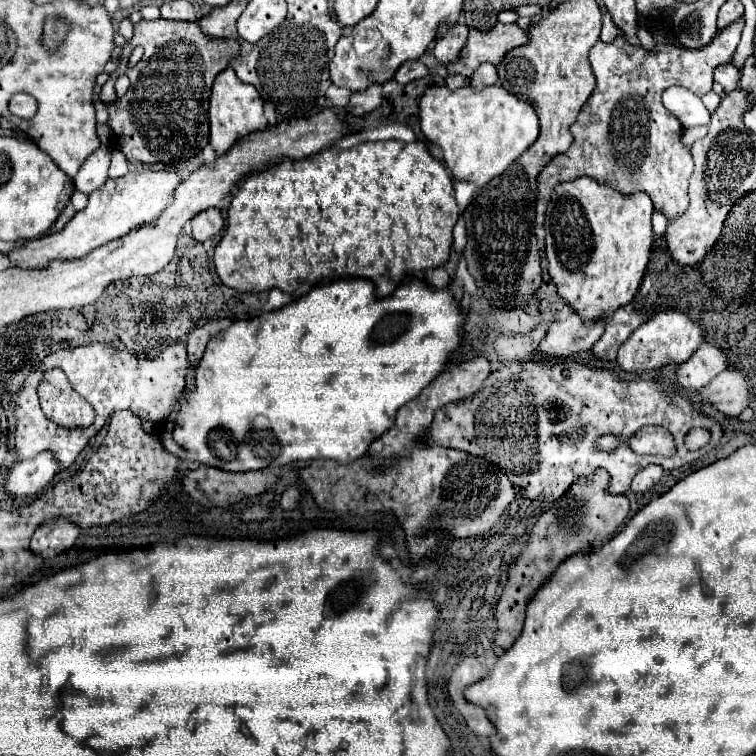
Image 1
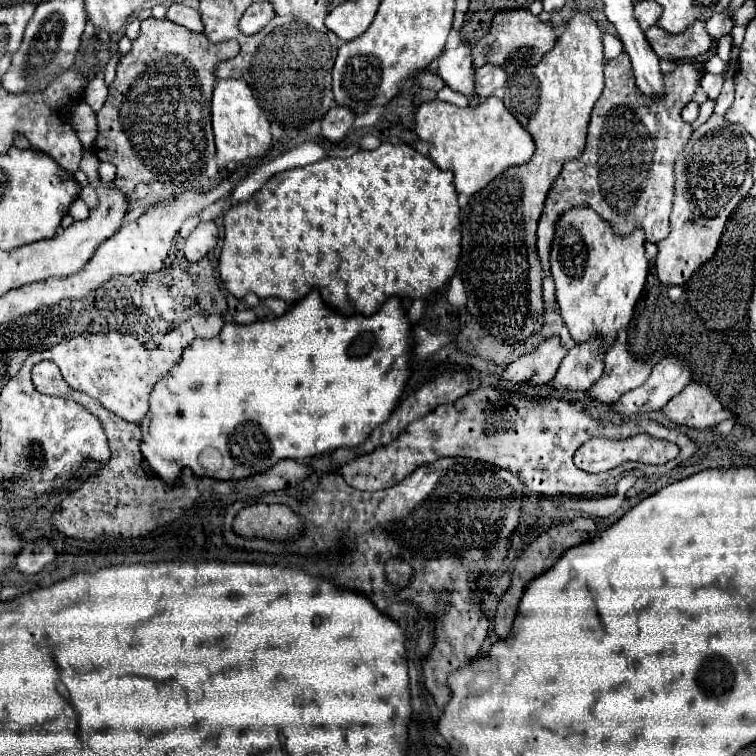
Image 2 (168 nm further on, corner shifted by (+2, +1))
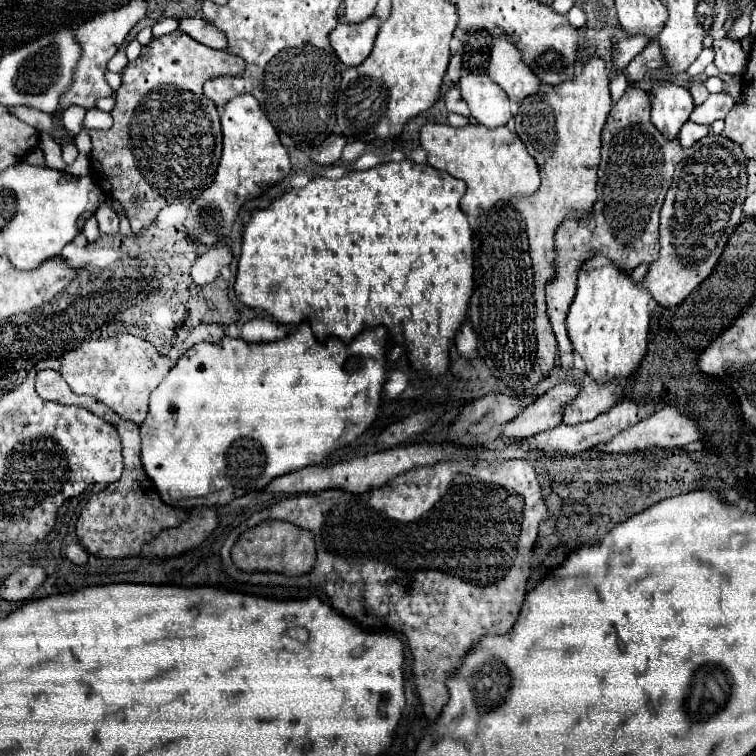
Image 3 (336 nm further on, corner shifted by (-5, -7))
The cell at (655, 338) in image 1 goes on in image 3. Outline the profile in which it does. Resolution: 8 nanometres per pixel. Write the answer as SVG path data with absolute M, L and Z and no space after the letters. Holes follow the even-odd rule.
M589 381L589 385L583 385L581 393L563 409L563 423L565 425L577 425L595 419L599 413L613 407L617 401L621 401L621 385L595 385L595 381Z

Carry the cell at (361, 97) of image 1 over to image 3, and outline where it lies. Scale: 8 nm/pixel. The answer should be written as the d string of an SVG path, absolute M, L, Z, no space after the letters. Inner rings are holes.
M329 135L313 153L311 153L311 161L317 165L333 165L339 161L341 151L345 145L345 137L335 137Z

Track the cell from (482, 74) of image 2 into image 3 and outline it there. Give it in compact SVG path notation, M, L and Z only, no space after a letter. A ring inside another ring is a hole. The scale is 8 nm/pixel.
M509 37L493 39L487 75L509 95L513 103L521 103L525 97L539 93L543 85Z

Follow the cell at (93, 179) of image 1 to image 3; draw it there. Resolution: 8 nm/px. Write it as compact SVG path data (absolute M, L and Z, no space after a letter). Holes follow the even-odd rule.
M103 203L103 205L97 209L95 217L97 217L97 221L99 221L101 233L105 233L105 235L115 235L115 233L119 231L119 217L117 217L117 213L115 213L109 205Z

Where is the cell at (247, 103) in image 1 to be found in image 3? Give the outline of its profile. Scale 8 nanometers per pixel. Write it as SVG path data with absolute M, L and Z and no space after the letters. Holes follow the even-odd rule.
M239 95L231 99L223 107L221 127L223 127L223 155L219 161L215 181L203 193L203 203L195 203L191 215L183 223L187 237L207 247L217 245L219 241L231 235L231 227L245 201L259 197L265 189L279 183L291 171L289 155L255 97Z

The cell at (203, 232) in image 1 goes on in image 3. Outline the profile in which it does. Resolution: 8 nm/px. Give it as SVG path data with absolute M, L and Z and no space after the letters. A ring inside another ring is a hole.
M217 245L211 247L207 253L199 255L191 267L191 277L195 281L195 285L207 285L211 281L215 281L219 277L219 271L227 265L231 265L233 261L233 253L229 247L225 245Z

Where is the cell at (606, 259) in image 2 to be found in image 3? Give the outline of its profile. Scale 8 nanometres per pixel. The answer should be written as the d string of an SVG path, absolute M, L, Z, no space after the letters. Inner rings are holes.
M593 257L587 265L583 265L579 273L577 295L567 315L567 331L575 353L579 353L581 359L585 361L587 373L593 377L593 381L619 383L621 379L633 375L641 359L645 357L647 333L649 333L649 293L641 285L633 283L629 273L623 273L615 269L615 265L609 265L605 257Z

